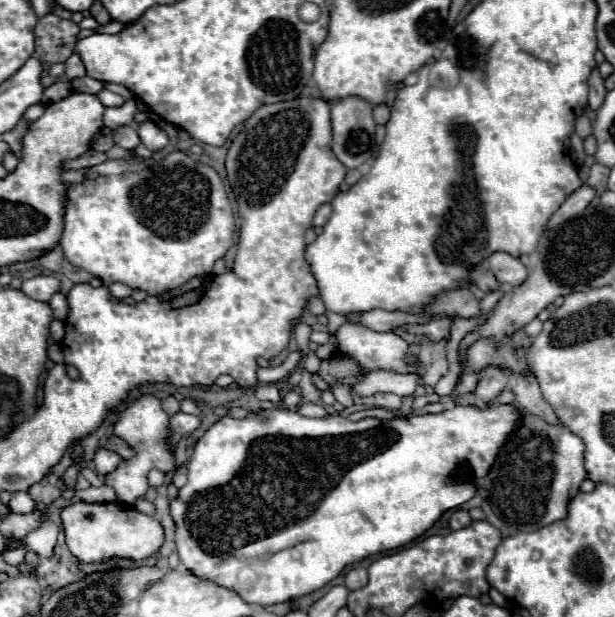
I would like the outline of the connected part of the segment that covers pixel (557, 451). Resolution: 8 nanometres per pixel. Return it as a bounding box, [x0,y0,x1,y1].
[483,413,587,533]

